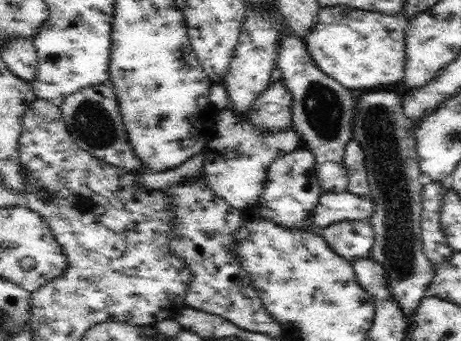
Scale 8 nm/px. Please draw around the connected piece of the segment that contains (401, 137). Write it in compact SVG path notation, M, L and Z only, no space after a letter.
M384 88L380 91L370 91L359 101L355 120L355 139L364 147L371 185L370 197L374 199L378 207L376 216L372 220L372 225L377 233L377 244L373 249L372 256L387 270L393 297L400 302L401 309L406 313L408 321L427 295L426 290L429 290L430 282L435 274L435 265L423 252L421 238L423 186L420 183L421 172L416 150L417 143L412 132L414 129L411 127L413 124L404 113L403 96L393 90Z

